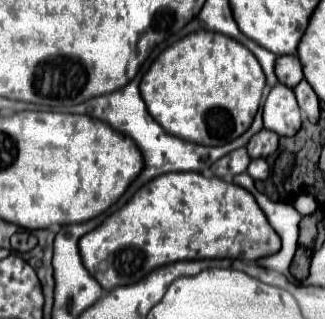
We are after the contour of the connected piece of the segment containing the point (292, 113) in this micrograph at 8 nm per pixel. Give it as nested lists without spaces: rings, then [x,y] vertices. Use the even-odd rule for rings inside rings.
[[[283,84],[271,88],[263,104],[263,122],[267,130],[273,130],[279,136],[297,134],[303,124],[303,116],[291,88]]]

